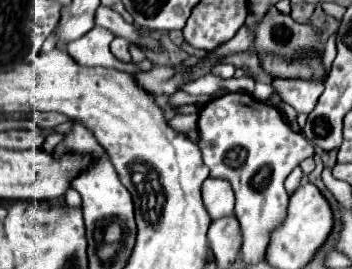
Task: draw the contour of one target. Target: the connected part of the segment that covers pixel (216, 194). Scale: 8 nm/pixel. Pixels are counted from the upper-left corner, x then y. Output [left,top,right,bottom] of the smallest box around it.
[201,178,235,220]

